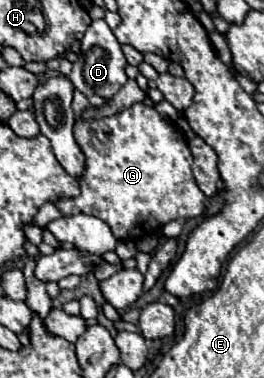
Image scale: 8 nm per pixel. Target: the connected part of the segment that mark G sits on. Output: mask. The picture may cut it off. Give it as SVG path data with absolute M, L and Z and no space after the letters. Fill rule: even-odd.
M133 103L131 107L109 115L101 119L89 119L83 121L79 119L73 127L73 135L81 151L85 153L87 159L87 169L85 175L79 179L81 185L81 195L75 199L61 199L57 201L57 207L63 215L75 215L75 213L85 213L85 215L95 215L103 219L111 231L115 233L117 239L129 239L129 237L145 237L151 231L157 231L165 223L173 219L189 219L189 217L199 217L205 213L205 195L197 187L193 173L191 173L191 163L193 155L187 147L185 135L175 127L171 119L163 119L155 107L147 107L143 103Z

